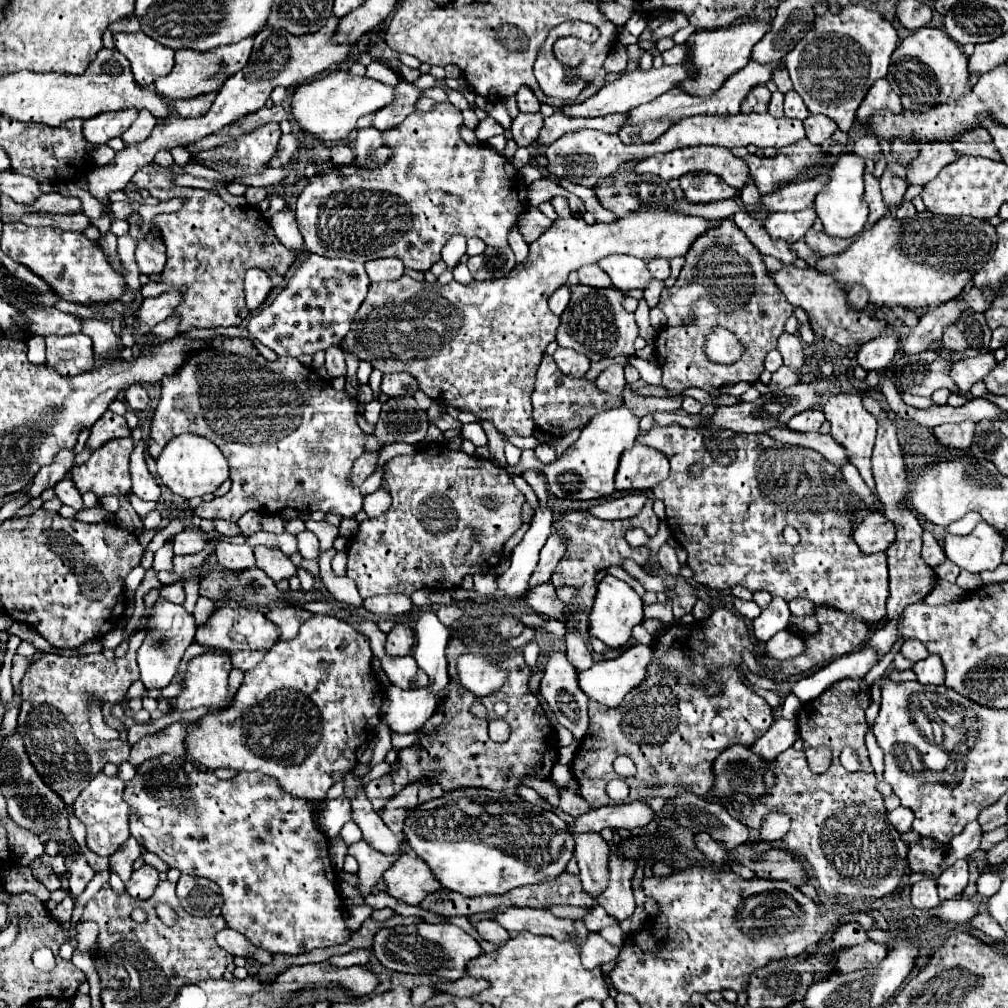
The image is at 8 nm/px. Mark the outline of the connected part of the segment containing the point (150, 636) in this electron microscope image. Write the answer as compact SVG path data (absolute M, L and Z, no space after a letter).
M159 599L153 607L147 627L147 639L137 653L137 663L141 669L141 681L147 689L163 689L171 683L173 675L177 673L177 665L185 653L185 649L193 643L195 637L195 619L189 615L183 605L175 605L169 601Z

